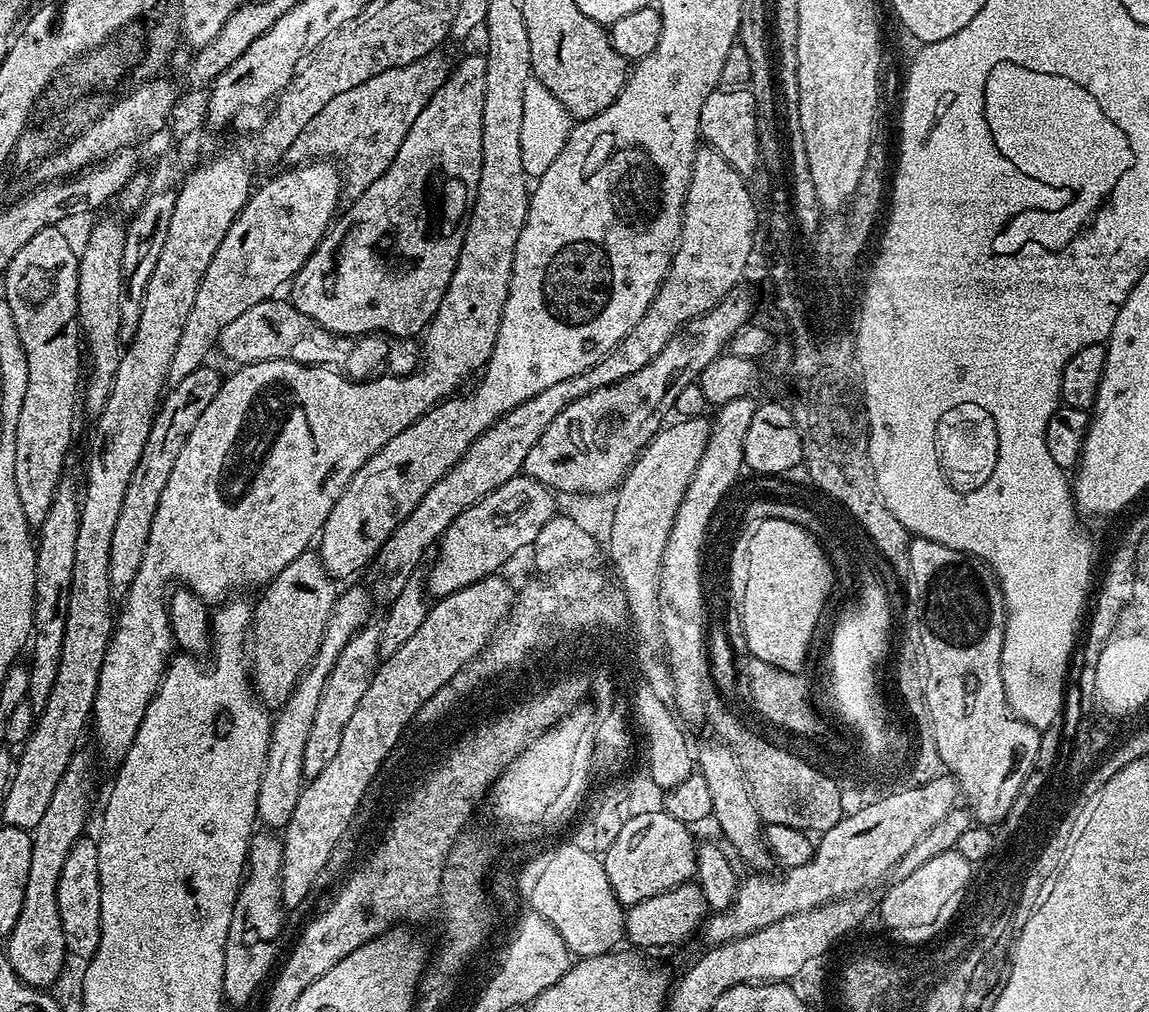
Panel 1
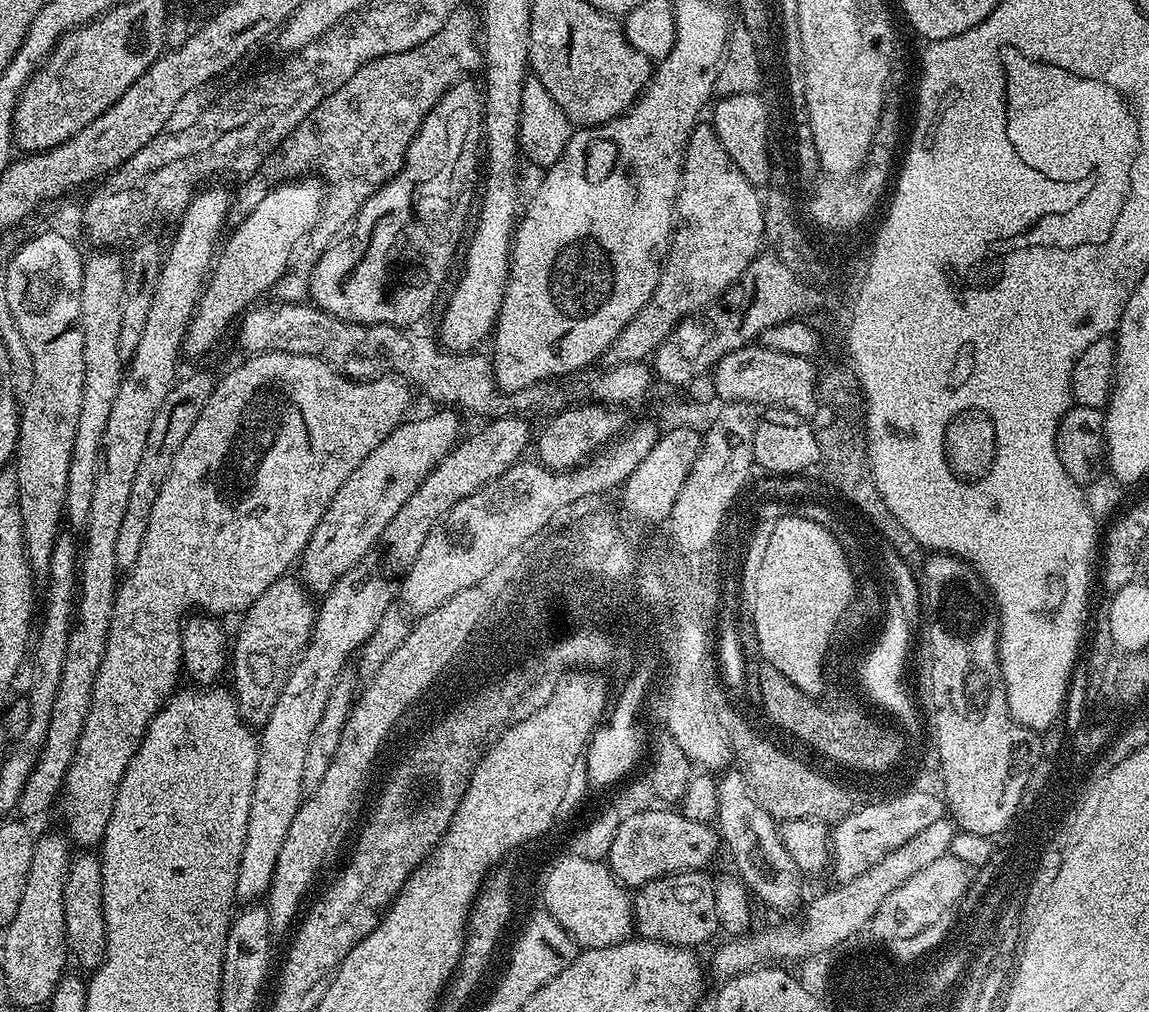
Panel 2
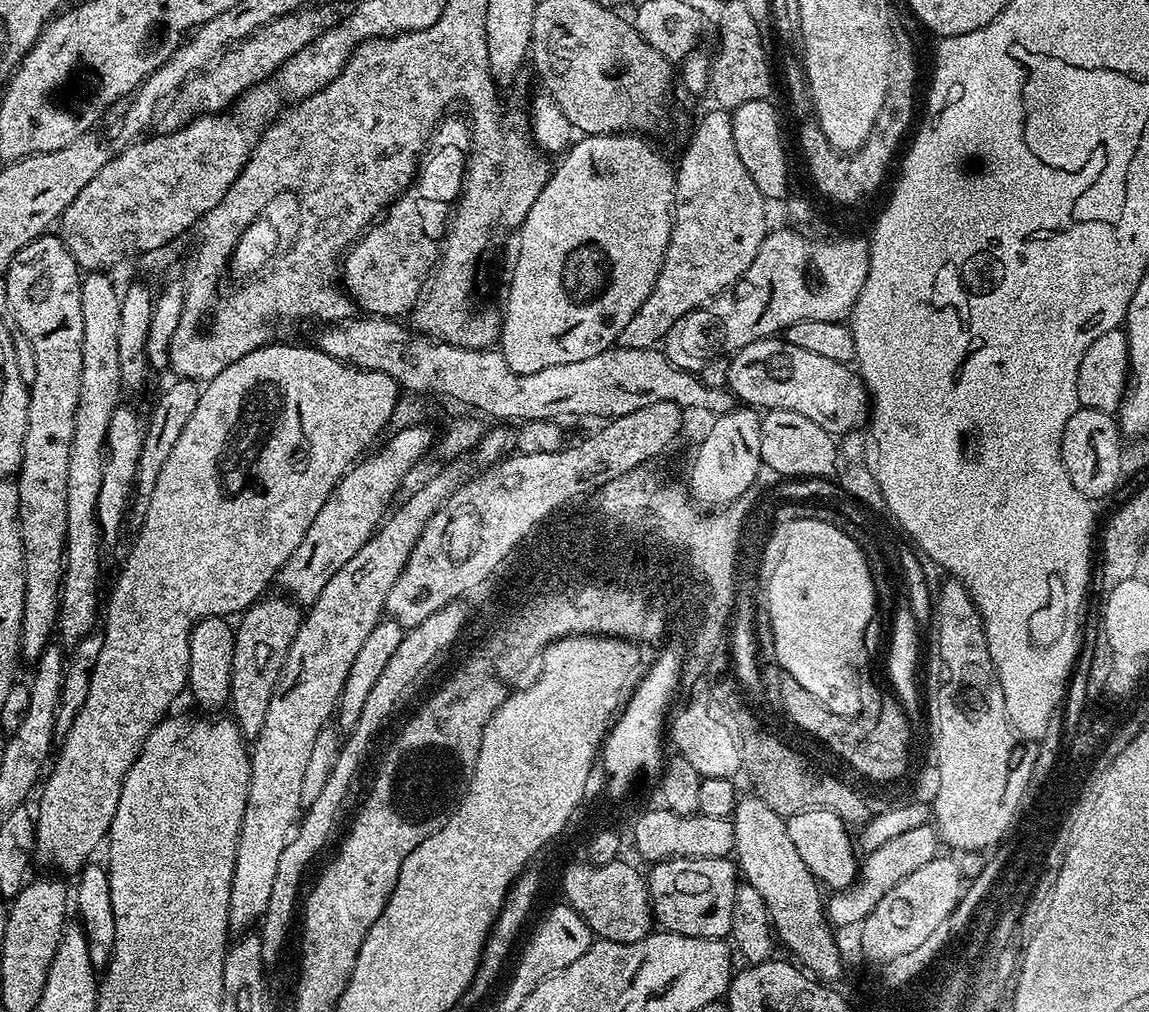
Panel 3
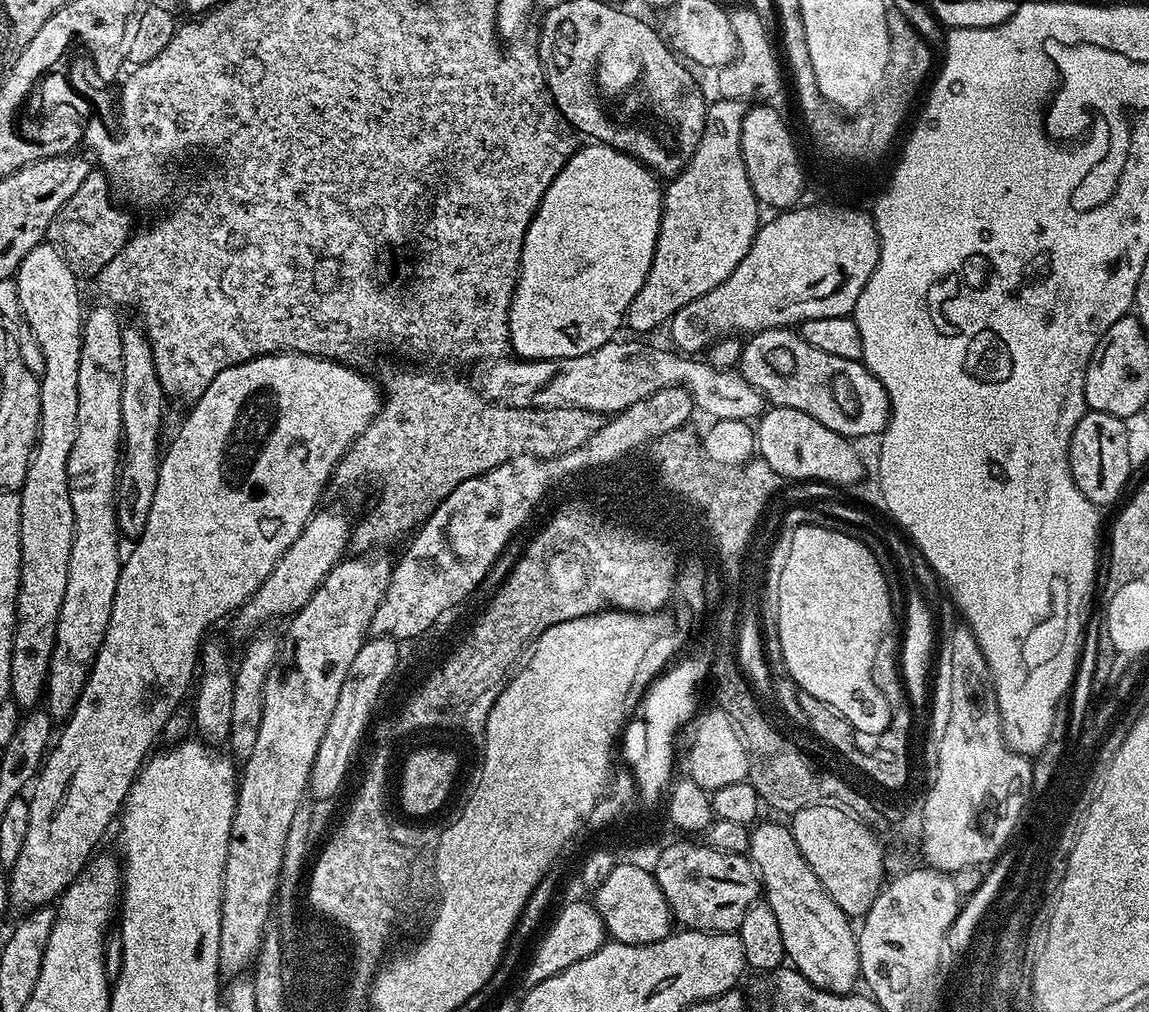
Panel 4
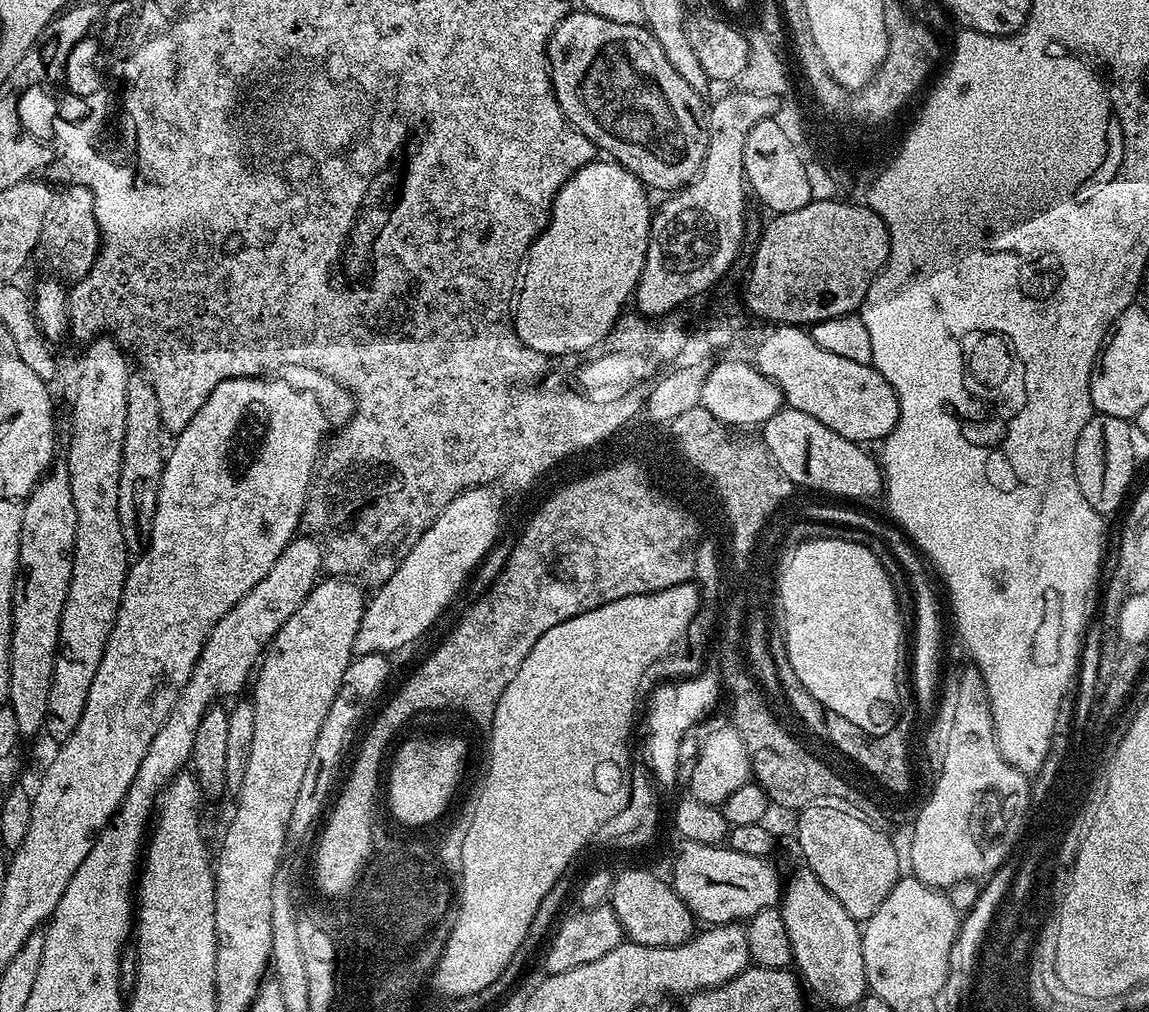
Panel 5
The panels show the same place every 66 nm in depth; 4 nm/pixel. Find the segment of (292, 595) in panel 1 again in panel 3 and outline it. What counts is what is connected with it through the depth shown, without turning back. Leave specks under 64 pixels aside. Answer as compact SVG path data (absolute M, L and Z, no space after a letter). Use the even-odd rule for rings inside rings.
M275 595L257 600L239 617L240 625L237 623L234 628L236 641L230 678L230 716L246 738L259 736L266 722L270 698L278 691L288 651L300 629L301 609L283 595Z

